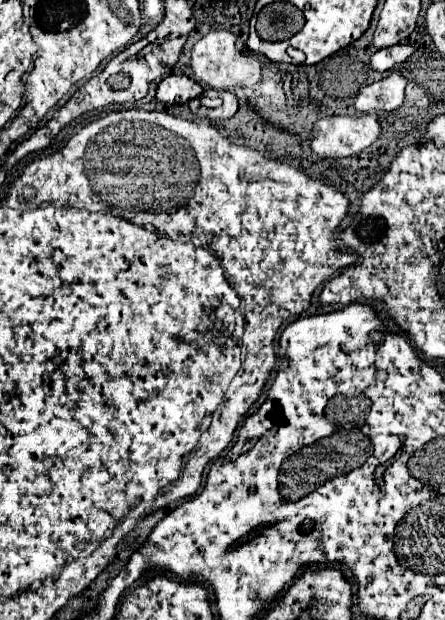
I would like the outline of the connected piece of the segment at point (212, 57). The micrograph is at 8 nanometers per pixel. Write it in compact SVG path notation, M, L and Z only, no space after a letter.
M213 30L207 36L203 36L191 50L191 62L189 68L193 70L193 78L205 86L215 90L233 90L243 86L253 86L261 80L261 64L255 56L239 52L235 46L235 34L227 30Z

